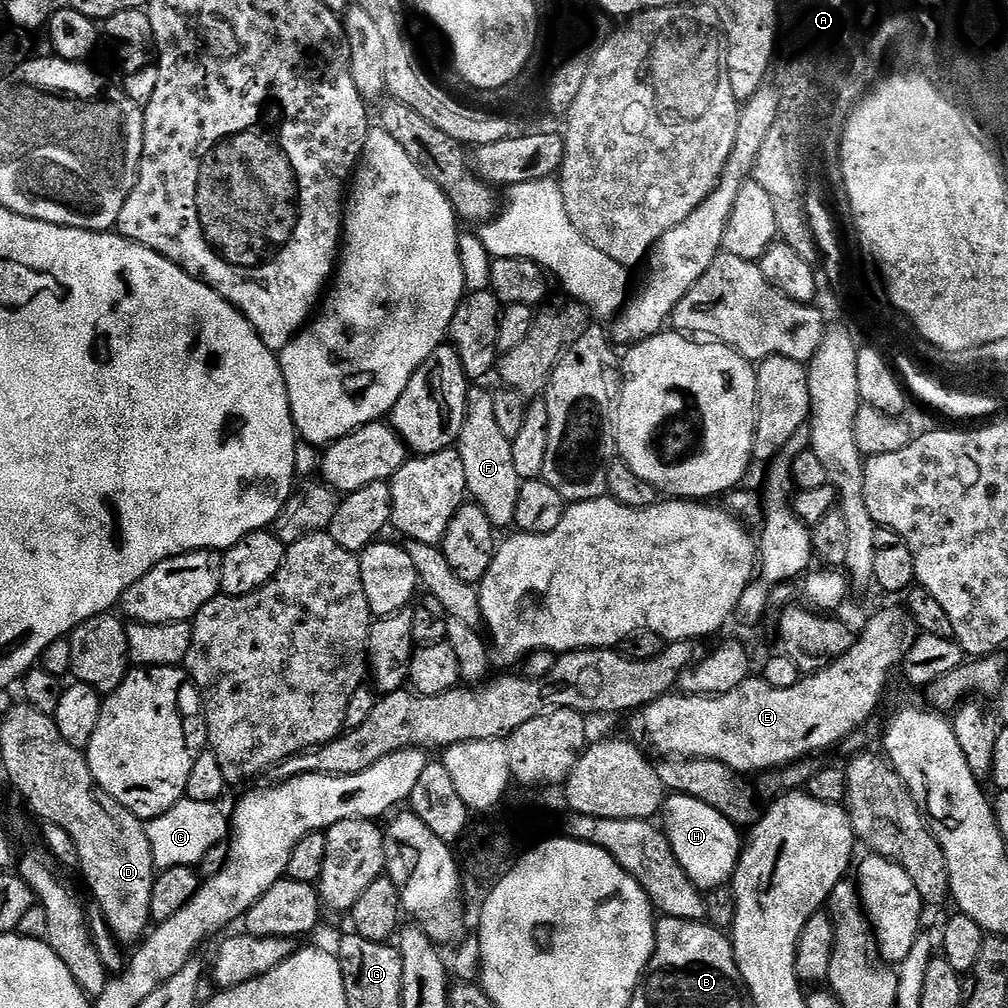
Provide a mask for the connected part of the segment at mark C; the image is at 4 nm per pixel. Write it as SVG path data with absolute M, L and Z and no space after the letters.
M187 798L179 800L166 814L147 821L148 841L154 854L157 869L191 868L199 865L206 858L206 853L214 850L214 846L225 843L230 836L232 808L227 803L196 802Z

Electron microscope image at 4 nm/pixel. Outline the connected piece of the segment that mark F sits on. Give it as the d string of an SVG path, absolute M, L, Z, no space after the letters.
M472 386L468 390L466 418L460 431L458 451L462 466L466 469L466 486L468 496L490 518L493 529L512 528L515 525L514 510L518 510L518 490L522 483L518 470L514 470L512 442L502 434L494 414L494 398L484 386Z

